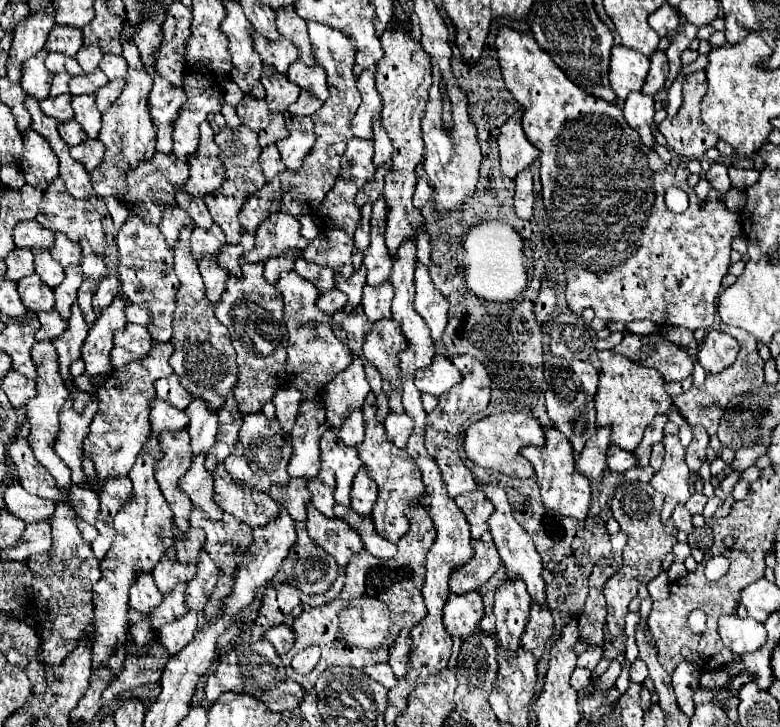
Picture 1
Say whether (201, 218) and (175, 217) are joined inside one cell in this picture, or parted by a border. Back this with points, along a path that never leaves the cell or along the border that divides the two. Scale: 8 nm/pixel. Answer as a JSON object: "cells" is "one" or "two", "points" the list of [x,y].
{"cells":"two","points":[[177,205],[179,205],[179,207],[182,208],[184,212],[187,212],[189,214],[189,219],[193,221],[193,225]]}

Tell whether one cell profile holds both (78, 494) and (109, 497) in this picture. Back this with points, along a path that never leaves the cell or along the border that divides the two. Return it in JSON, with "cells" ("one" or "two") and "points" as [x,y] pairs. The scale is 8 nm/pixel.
{"cells":"two","points":[[95,525],[101,510],[99,495],[97,491]]}

